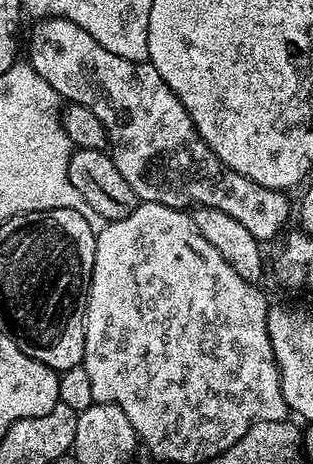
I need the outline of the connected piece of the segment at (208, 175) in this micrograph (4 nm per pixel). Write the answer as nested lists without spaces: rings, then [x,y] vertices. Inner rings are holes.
[[[44,18],[37,23],[38,27],[30,34],[30,58],[28,64],[37,72],[39,79],[43,83],[46,82],[59,94],[60,97],[66,98],[67,103],[87,106],[96,114],[97,119],[102,122],[109,136],[108,153],[113,158],[116,168],[120,168],[120,176],[124,176],[124,180],[128,180],[128,184],[132,188],[132,192],[136,192],[139,203],[155,202],[156,204],[164,204],[173,210],[189,211],[191,208],[207,206],[208,208],[216,208],[220,212],[224,212],[227,216],[233,216],[234,219],[240,220],[240,224],[244,224],[244,228],[248,228],[248,232],[252,232],[252,236],[256,236],[259,242],[269,243],[269,238],[274,238],[278,233],[283,233],[282,225],[289,218],[292,218],[292,202],[290,202],[285,193],[272,188],[264,188],[260,184],[256,184],[252,180],[248,180],[248,176],[244,176],[240,172],[236,172],[232,168],[228,168],[216,156],[216,152],[212,152],[212,148],[203,140],[200,132],[190,113],[184,108],[184,104],[172,92],[172,88],[168,88],[168,84],[160,76],[160,72],[156,72],[156,68],[149,60],[144,62],[133,62],[132,60],[124,60],[124,56],[116,56],[116,52],[108,52],[108,48],[104,48],[96,40],[92,40],[92,36],[88,36],[88,32],[84,32],[84,28],[80,28],[80,24],[72,24],[72,20],[67,18]]]

